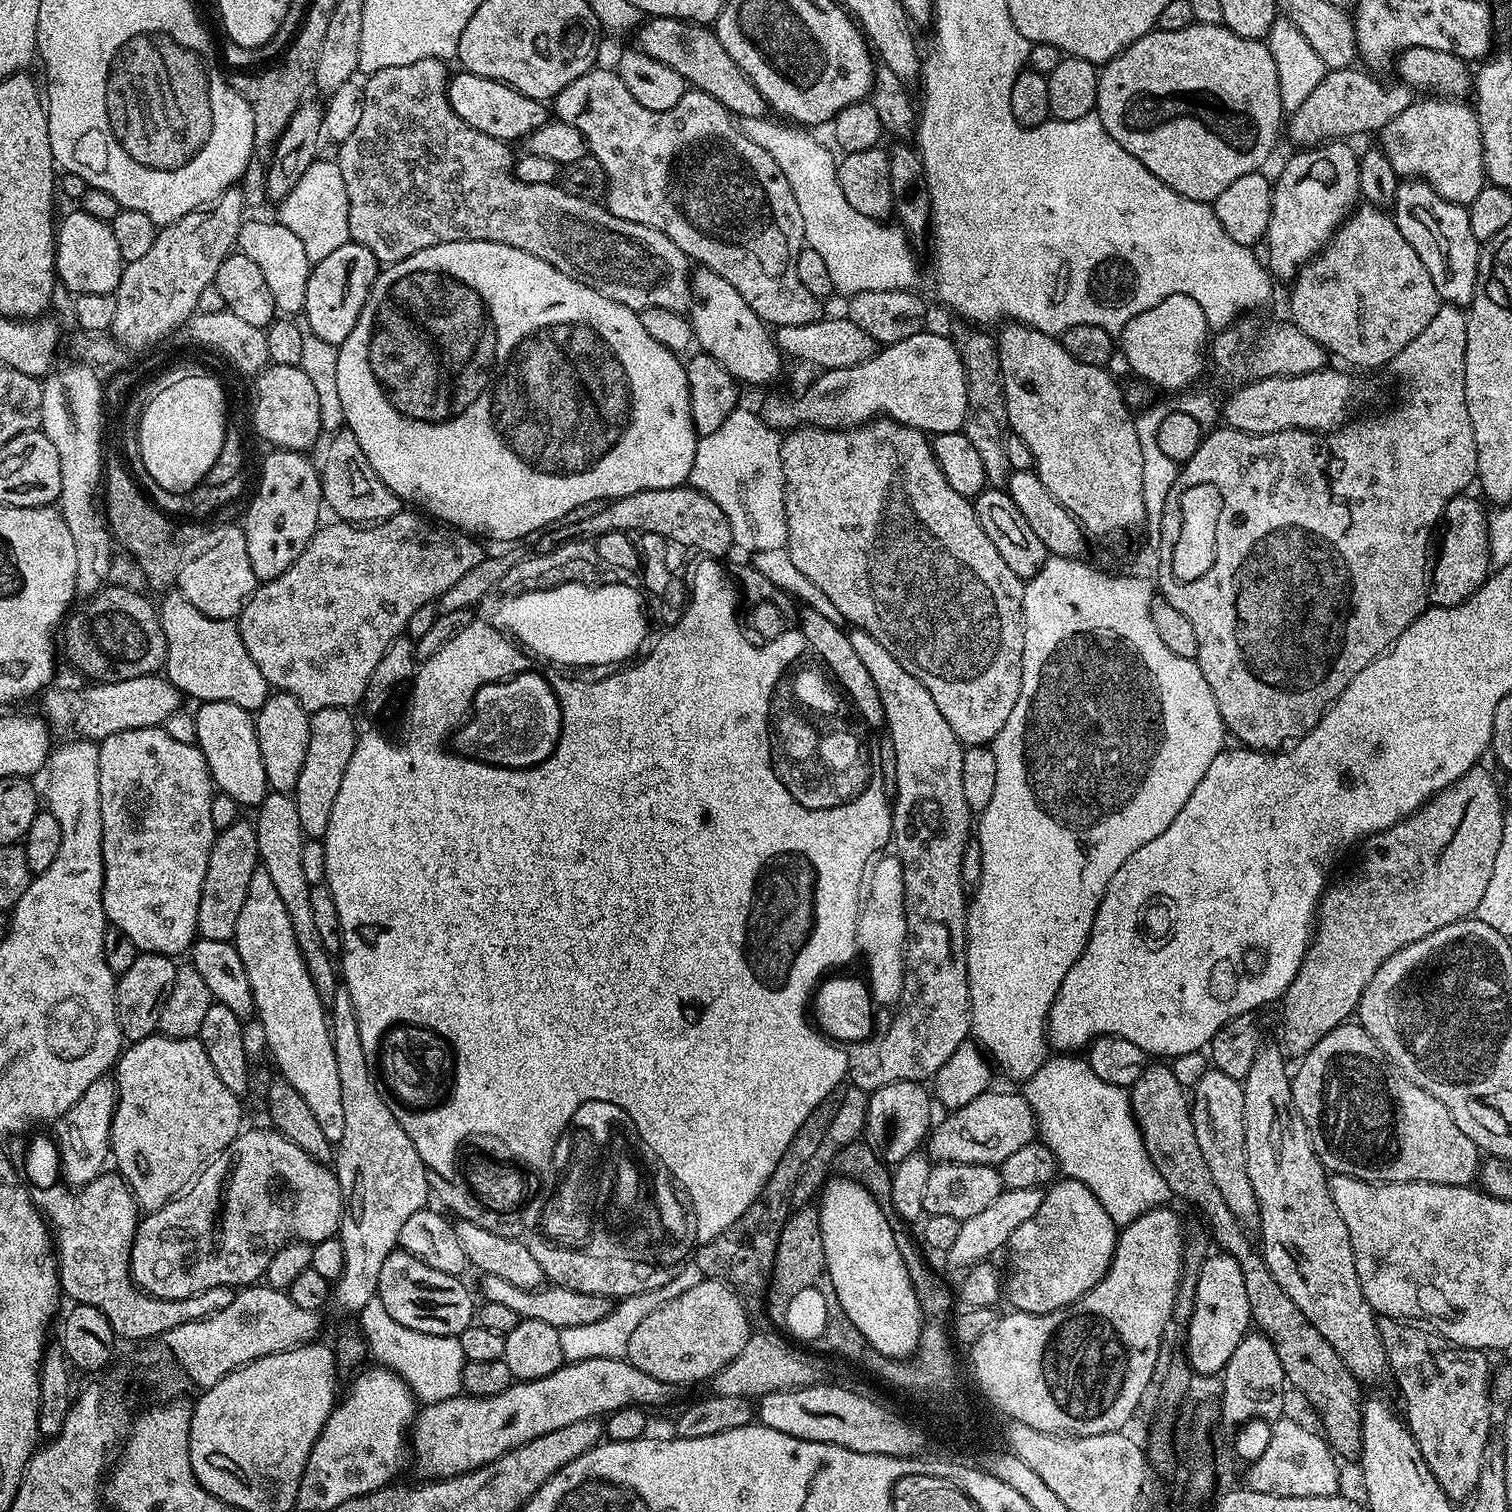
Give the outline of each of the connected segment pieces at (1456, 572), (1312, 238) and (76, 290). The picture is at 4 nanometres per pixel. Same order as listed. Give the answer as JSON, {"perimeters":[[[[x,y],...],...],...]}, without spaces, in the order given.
{"perimeters":[[[[1468,495],[1455,496],[1444,508],[1442,517],[1444,541],[1440,544],[1440,553],[1437,556],[1435,553],[1428,585],[1429,601],[1438,608],[1449,608],[1469,600],[1490,575],[1486,508],[1483,508],[1485,505],[1479,499],[1476,501],[1474,497]]],[[[1325,142],[1315,148],[1296,150],[1284,164],[1280,177],[1272,184],[1272,213],[1268,223],[1266,267],[1277,281],[1291,281],[1303,264],[1315,257],[1328,245],[1328,239],[1348,219],[1361,199],[1358,170],[1360,162],[1357,153],[1352,153],[1348,142]]],[[[75,210],[64,221],[59,221],[56,234],[56,275],[59,283],[65,284],[69,292],[76,296],[82,294],[113,294],[124,273],[124,259],[118,254],[118,241],[114,239],[114,230],[106,220],[94,218],[94,214],[86,214]]]]}

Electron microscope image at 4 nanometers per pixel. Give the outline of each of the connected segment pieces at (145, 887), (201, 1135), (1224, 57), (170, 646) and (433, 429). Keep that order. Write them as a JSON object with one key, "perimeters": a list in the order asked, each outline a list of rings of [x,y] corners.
{"perimeters":[[[[139,728],[138,730],[122,730],[118,734],[110,734],[110,738],[99,741],[98,770],[100,771],[100,793],[102,794],[102,858],[104,859],[104,889],[102,902],[107,923],[113,928],[122,930],[130,942],[140,952],[153,952],[163,956],[180,958],[187,953],[197,939],[196,923],[198,922],[198,904],[202,893],[203,878],[206,876],[207,862],[210,859],[211,846],[216,840],[217,830],[214,822],[210,822],[210,802],[214,795],[212,775],[208,769],[206,758],[196,744],[178,742],[159,728]]],[[[153,1034],[141,1040],[131,1041],[121,1051],[120,1059],[114,1065],[114,1079],[116,1081],[116,1113],[112,1119],[110,1152],[114,1157],[114,1164],[119,1175],[124,1177],[128,1187],[132,1189],[132,1196],[136,1199],[137,1205],[145,1213],[156,1212],[162,1206],[166,1206],[169,1200],[176,1199],[181,1192],[185,1191],[192,1181],[204,1171],[204,1167],[222,1150],[226,1150],[226,1146],[230,1146],[230,1142],[234,1142],[234,1138],[242,1131],[242,1123],[240,1124],[240,1104],[242,1104],[242,1100],[241,1097],[230,1094],[230,1090],[226,1090],[222,1078],[218,1078],[214,1066],[210,1066],[210,1058],[206,1058],[206,1050],[200,1045],[199,1039],[196,1038],[179,1040],[163,1034]]],[[[1191,24],[1186,30],[1166,30],[1165,32],[1153,30],[1147,32],[1138,42],[1134,42],[1121,56],[1116,56],[1103,65],[1098,72],[1098,94],[1096,95],[1095,115],[1100,117],[1102,126],[1126,154],[1134,154],[1154,178],[1158,178],[1170,190],[1182,194],[1191,200],[1215,202],[1218,194],[1230,186],[1230,182],[1242,178],[1242,174],[1250,174],[1261,167],[1260,163],[1272,152],[1276,144],[1276,135],[1282,132],[1282,117],[1285,115],[1284,107],[1280,101],[1278,90],[1278,66],[1274,66],[1274,58],[1270,54],[1267,43],[1263,40],[1247,40],[1225,28],[1223,24]]],[[[179,590],[167,593],[164,601],[159,601],[158,611],[162,634],[166,634],[166,658],[163,671],[166,679],[173,684],[185,697],[193,696],[196,702],[234,702],[234,706],[242,706],[253,714],[268,701],[270,685],[262,678],[262,670],[254,666],[254,658],[246,651],[246,642],[242,642],[239,627],[231,620],[215,620],[202,614],[197,608],[192,608],[190,602]]],[[[481,240],[446,242],[442,246],[430,246],[426,250],[418,250],[418,254],[414,254],[402,262],[387,265],[377,275],[374,286],[370,290],[370,298],[366,298],[366,306],[362,306],[362,314],[358,318],[354,330],[350,330],[348,337],[338,345],[337,386],[347,431],[352,432],[354,438],[358,438],[358,446],[362,446],[362,454],[366,454],[366,458],[370,458],[370,466],[374,466],[374,474],[378,474],[378,478],[382,478],[384,485],[393,494],[399,496],[401,501],[408,503],[409,500],[412,503],[409,505],[423,510],[439,523],[459,528],[460,531],[467,532],[477,538],[489,536],[492,540],[520,540],[523,536],[530,535],[531,532],[537,531],[536,533],[539,533],[541,530],[571,517],[568,516],[571,512],[576,512],[579,508],[594,503],[595,500],[611,502],[642,490],[678,488],[687,481],[690,470],[694,466],[698,437],[690,414],[690,390],[688,389],[688,369],[685,361],[677,353],[662,346],[662,342],[654,342],[654,338],[650,338],[650,334],[642,326],[640,313],[635,312],[630,306],[622,306],[622,302],[614,302],[614,298],[606,298],[602,294],[598,294],[598,290],[590,290],[590,286],[582,286],[582,282],[562,274],[562,270],[554,270],[554,266],[550,266],[550,262],[542,262],[542,258],[534,258],[534,254],[526,254],[522,250],[514,250],[514,246],[506,246],[498,242],[482,242]]]]}

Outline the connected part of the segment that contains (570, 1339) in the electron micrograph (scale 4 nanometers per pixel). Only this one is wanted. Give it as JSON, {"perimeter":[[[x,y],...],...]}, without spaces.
{"perimeter":[[[694,1262],[681,1263],[673,1271],[670,1282],[666,1282],[666,1286],[658,1286],[658,1290],[646,1290],[642,1294],[634,1294],[624,1300],[615,1301],[610,1314],[606,1314],[606,1318],[598,1318],[598,1322],[589,1322],[586,1326],[566,1326],[560,1329],[562,1354],[565,1361],[582,1362],[586,1358],[625,1359],[634,1329],[646,1318],[650,1318],[650,1314],[654,1314],[658,1306],[670,1302],[670,1298],[678,1298],[678,1294],[686,1294],[686,1290],[698,1286],[698,1282],[703,1280],[705,1280],[704,1274]]]}

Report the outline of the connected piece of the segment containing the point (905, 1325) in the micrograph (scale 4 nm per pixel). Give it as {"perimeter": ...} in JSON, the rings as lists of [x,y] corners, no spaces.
{"perimeter":[[[860,1195],[819,1197],[821,1238],[829,1247],[826,1266],[836,1291],[834,1300],[840,1303],[839,1311],[861,1331],[872,1352],[890,1359],[909,1357],[918,1346],[924,1318],[903,1262],[902,1244],[896,1241],[893,1221],[886,1218],[879,1200]]]}

